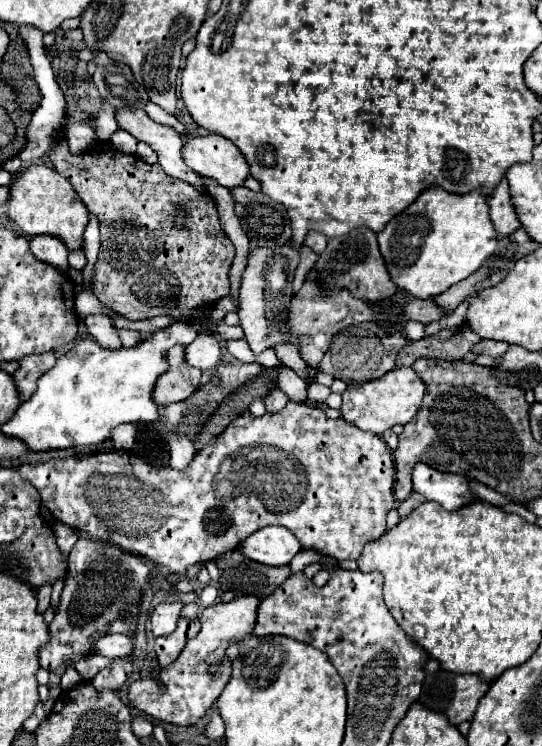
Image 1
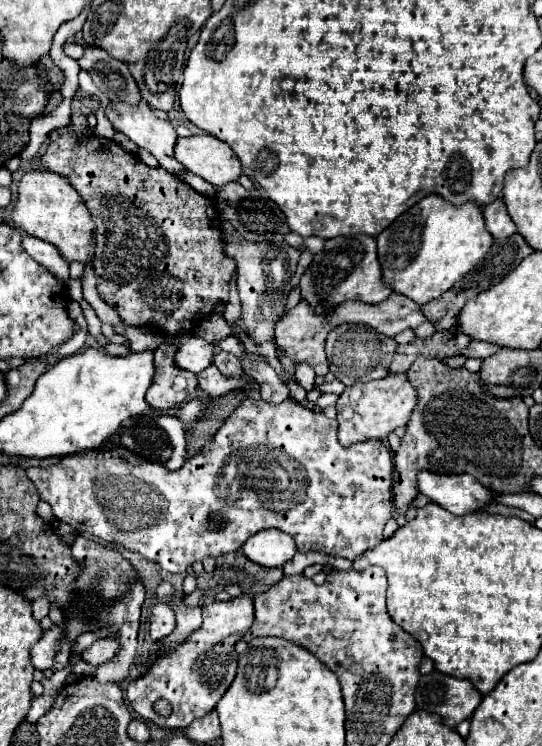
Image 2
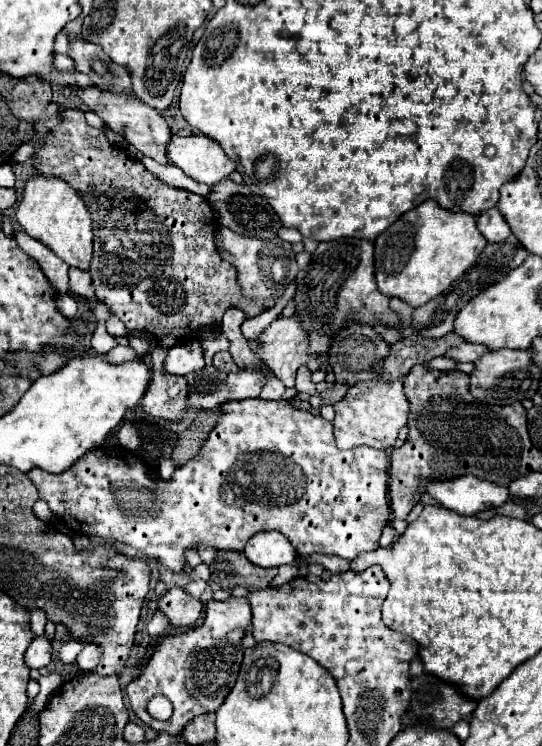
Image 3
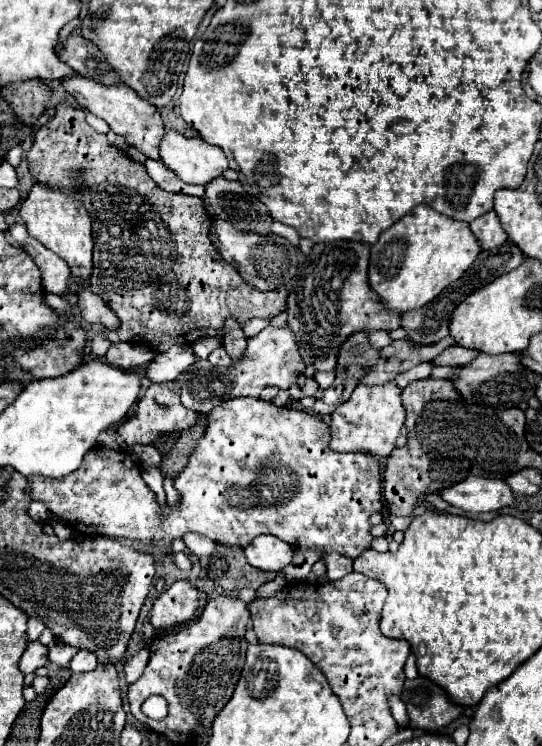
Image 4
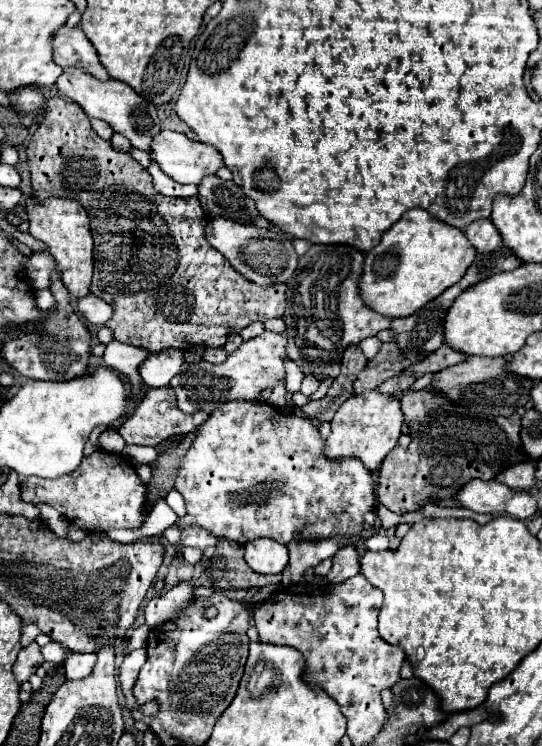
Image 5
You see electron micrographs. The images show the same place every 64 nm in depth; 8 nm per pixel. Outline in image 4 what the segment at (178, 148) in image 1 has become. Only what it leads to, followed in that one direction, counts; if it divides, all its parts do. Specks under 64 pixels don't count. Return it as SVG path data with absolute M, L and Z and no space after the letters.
M80 74L66 76L64 78L64 88L76 98L76 102L82 108L86 108L94 116L106 120L110 130L124 136L130 146L134 146L136 150L140 150L144 156L148 156L152 160L160 160L158 148L160 148L160 142L162 142L162 138L166 134L166 128L164 128L162 116L156 110L156 106L140 100L136 96L136 92L132 92L132 88L128 88L126 84L104 86L104 84L96 84L94 80L88 80L88 78L80 76Z

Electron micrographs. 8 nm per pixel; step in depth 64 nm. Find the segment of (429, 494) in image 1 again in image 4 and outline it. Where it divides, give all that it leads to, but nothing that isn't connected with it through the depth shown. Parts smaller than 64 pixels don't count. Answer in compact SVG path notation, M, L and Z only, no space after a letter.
M468 476L468 480L462 480L450 488L444 488L438 494L450 506L470 514L516 506L514 494L510 492L504 480L484 480L484 478Z

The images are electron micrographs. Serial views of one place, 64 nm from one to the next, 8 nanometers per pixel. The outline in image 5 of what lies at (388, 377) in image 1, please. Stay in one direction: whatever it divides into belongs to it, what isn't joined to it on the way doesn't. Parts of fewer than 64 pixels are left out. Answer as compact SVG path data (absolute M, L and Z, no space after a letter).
M378 390L352 394L332 418L332 434L326 440L324 454L328 458L360 458L368 470L376 472L386 454L396 446L402 424L404 414L400 410L400 400L392 394L382 394Z

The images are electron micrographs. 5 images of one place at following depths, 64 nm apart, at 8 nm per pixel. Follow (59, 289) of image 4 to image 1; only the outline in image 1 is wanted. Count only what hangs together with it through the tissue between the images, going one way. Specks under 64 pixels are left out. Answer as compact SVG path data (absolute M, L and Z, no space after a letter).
M48 234L34 236L30 240L30 250L38 260L46 260L48 264L60 268L62 272L68 270L68 248L60 238Z

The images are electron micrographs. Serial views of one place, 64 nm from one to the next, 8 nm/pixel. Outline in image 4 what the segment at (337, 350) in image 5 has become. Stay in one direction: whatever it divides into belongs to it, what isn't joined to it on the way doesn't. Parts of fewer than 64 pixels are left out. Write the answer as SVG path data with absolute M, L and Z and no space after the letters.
M338 240L314 244L290 282L288 324L298 340L308 346L308 350L300 346L304 362L314 364L316 370L334 370L338 348L352 332L400 328L400 312L384 308L376 292L368 288L368 260L370 246L364 242Z

